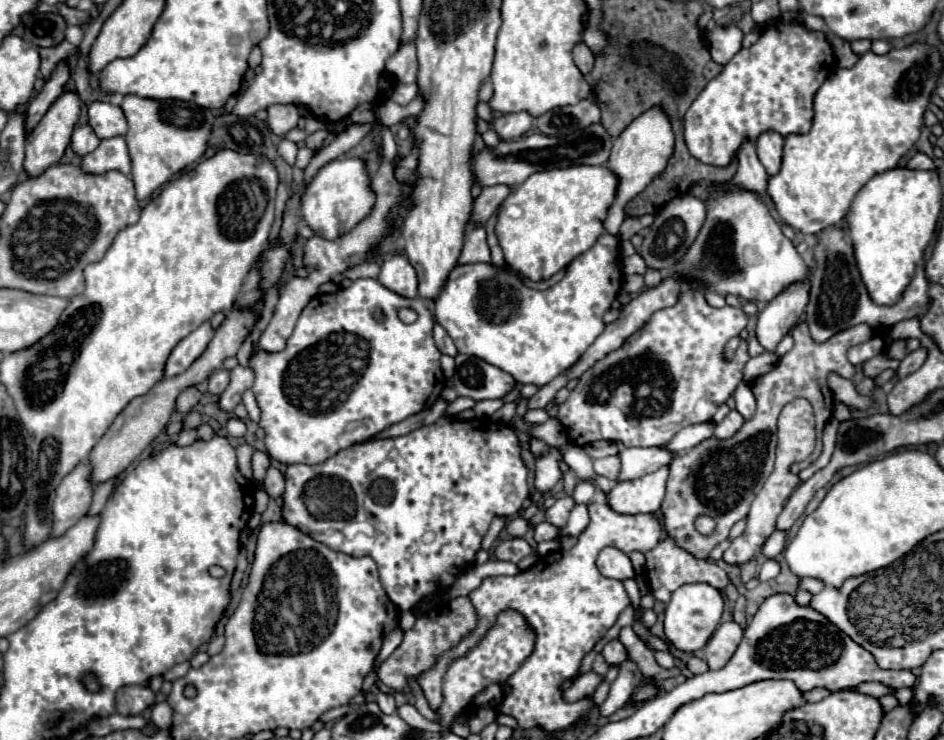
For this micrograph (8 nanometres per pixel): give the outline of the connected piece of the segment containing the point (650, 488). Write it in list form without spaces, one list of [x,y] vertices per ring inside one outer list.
[[[669,466],[645,474],[637,480],[615,484],[607,496],[607,504],[619,514],[651,514],[657,512],[665,498]]]

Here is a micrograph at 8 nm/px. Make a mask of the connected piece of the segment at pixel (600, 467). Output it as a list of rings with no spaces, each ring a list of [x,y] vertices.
[[[605,456],[593,460],[593,468],[599,476],[605,476],[609,480],[615,480],[615,474],[619,474],[619,458],[617,456]]]

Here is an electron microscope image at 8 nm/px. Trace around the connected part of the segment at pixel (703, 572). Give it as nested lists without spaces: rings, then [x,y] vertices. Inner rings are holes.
[[[671,538],[659,542],[653,550],[649,550],[645,554],[647,564],[645,564],[645,578],[649,584],[651,594],[655,596],[655,600],[659,602],[669,602],[671,594],[683,586],[683,584],[691,584],[691,582],[707,582],[711,586],[715,586],[717,590],[725,590],[725,586],[729,584],[727,572],[721,570],[715,562],[711,560],[697,560],[691,554],[687,554],[685,550],[681,550],[675,542],[671,542]]]

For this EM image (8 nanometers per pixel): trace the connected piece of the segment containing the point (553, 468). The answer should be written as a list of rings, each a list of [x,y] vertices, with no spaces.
[[[551,448],[545,454],[535,456],[535,482],[533,490],[535,492],[549,492],[559,480],[561,480],[561,468],[559,462],[563,458],[563,450]]]

